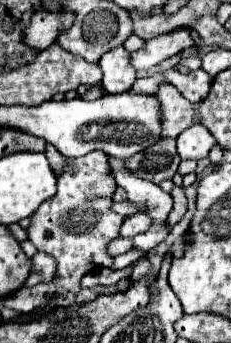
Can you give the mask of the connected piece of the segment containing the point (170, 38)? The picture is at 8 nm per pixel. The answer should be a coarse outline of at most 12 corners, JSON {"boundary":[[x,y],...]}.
{"boundary":[[191,25],[163,33],[131,53],[133,67],[151,69],[193,47]]}

